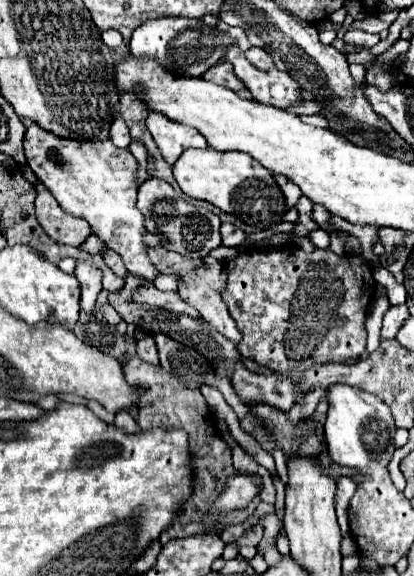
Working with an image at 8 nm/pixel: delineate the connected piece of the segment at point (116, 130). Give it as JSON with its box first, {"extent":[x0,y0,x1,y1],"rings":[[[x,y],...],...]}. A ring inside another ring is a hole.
{"extent":[110,113,130,149],"rings":[[[116,113],[114,121],[112,121],[110,141],[114,145],[118,145],[118,147],[124,147],[124,149],[130,145],[130,133],[128,133],[128,127],[126,127],[126,123],[124,123],[124,119],[122,119],[120,113]]]}

